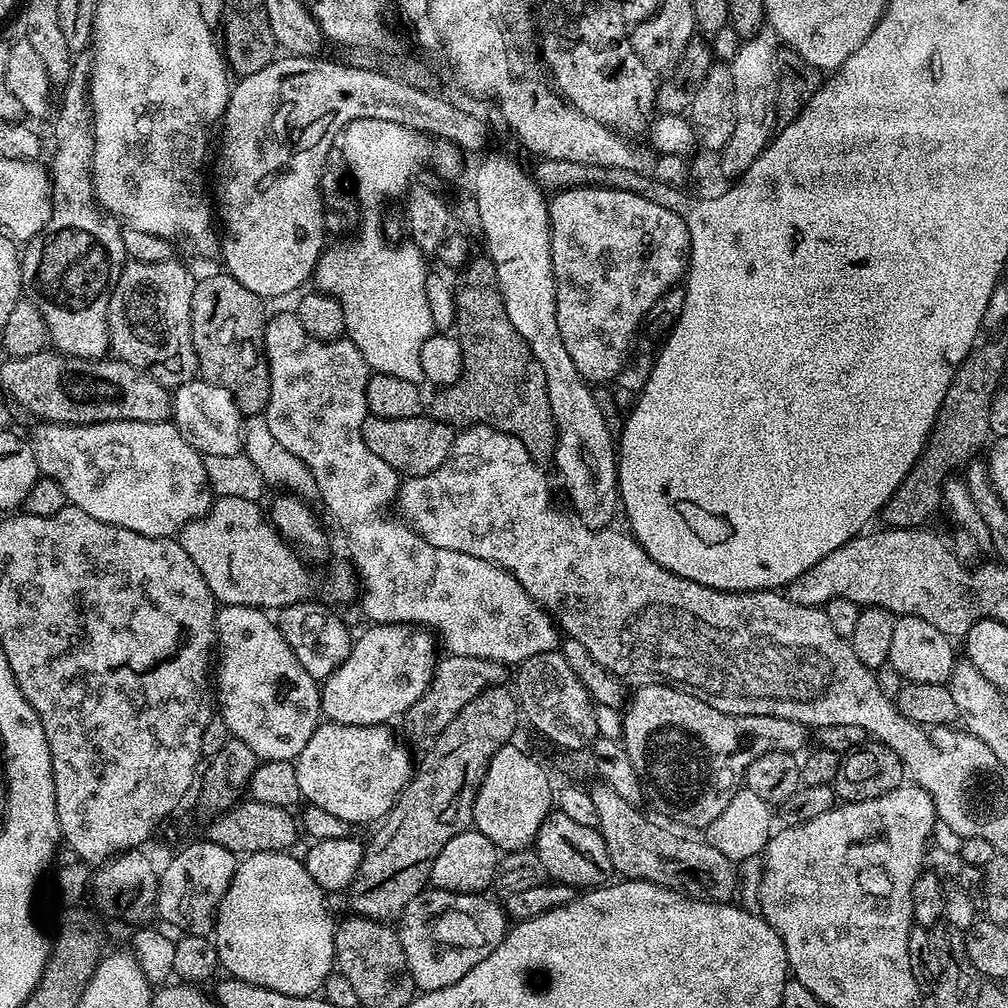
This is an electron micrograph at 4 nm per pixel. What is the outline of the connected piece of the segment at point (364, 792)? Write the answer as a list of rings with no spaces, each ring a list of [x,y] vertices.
[[[321,722],[314,734],[310,734],[310,742],[306,742],[302,754],[294,763],[298,774],[298,790],[308,804],[322,806],[330,814],[342,818],[350,826],[356,824],[372,824],[384,819],[387,812],[396,806],[401,790],[408,785],[414,771],[414,759],[407,752],[409,749],[392,733],[393,729],[386,724],[374,726],[350,726]]]

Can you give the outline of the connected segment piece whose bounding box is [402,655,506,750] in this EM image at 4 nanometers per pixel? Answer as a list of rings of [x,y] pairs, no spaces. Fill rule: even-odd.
[[[449,655],[437,659],[436,669],[426,694],[422,694],[422,698],[418,698],[418,702],[414,702],[414,706],[410,706],[410,710],[402,717],[404,728],[408,731],[407,743],[417,744],[420,750],[427,749],[428,745],[433,744],[438,738],[438,734],[442,734],[442,730],[450,726],[450,722],[458,714],[458,710],[466,706],[466,702],[478,698],[482,690],[503,685],[504,672],[505,665],[493,660]]]

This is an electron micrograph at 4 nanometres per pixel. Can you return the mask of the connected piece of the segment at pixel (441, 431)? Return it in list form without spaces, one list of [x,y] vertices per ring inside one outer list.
[[[370,414],[360,427],[362,438],[366,446],[370,446],[370,454],[378,454],[378,458],[382,458],[382,462],[400,473],[401,477],[425,476],[448,461],[452,443],[457,437],[451,424],[435,418],[427,420],[426,417],[421,414],[414,418],[378,418]]]

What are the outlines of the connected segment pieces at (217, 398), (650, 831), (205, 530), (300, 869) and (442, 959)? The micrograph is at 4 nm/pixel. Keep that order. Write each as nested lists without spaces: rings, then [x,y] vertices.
[[[197,378],[175,389],[172,396],[171,419],[176,429],[198,450],[200,455],[238,455],[244,450],[244,420],[238,406],[222,386],[214,386],[209,380]]]
[[[605,784],[593,787],[590,793],[598,811],[599,834],[606,842],[612,869],[619,877],[645,880],[660,888],[670,888],[685,896],[693,896],[695,900],[713,900],[716,904],[727,904],[737,895],[737,865],[721,851],[714,850],[704,838],[691,840],[688,836],[671,832],[676,830],[663,823],[660,825],[647,820],[641,809],[619,798]]]
[[[240,497],[213,499],[207,514],[180,529],[178,539],[182,550],[190,554],[194,566],[198,566],[202,578],[206,578],[213,598],[221,605],[279,610],[300,600],[313,599],[316,584],[308,573],[309,565],[277,532],[260,506],[257,501]]]
[[[287,851],[259,852],[243,857],[216,911],[214,943],[220,968],[229,977],[278,990],[287,996],[314,996],[323,989],[336,962],[336,924],[328,913],[326,893],[310,878],[303,859],[296,860]]]
[[[429,886],[412,899],[410,906],[406,906],[398,921],[398,931],[408,969],[420,992],[442,990],[458,982],[462,974],[470,974],[470,970],[474,970],[474,966],[478,966],[482,958],[489,956],[498,942],[502,942],[502,938],[508,933],[510,920],[505,909],[499,903],[496,905],[494,901],[487,900],[488,898],[484,894],[451,892]]]

